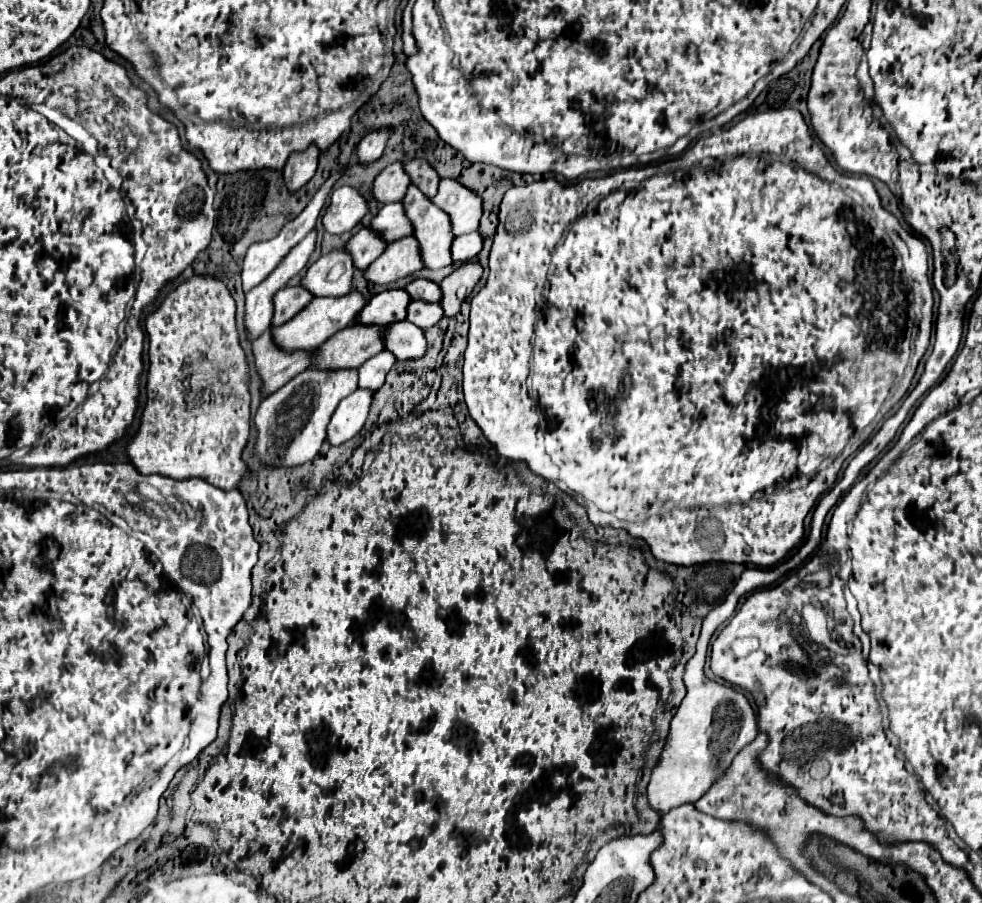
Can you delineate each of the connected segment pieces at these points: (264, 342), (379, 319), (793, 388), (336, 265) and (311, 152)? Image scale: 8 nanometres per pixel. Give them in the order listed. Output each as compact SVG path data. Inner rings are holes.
M266 330L258 340L252 342L252 354L254 354L256 372L262 380L262 386L260 386L262 398L280 390L280 386L284 386L296 374L306 370L310 362L310 352L288 354L276 348L272 342L270 330Z
M404 290L380 292L370 298L370 302L362 308L362 312L358 312L356 322L362 322L362 326L374 326L374 324L386 326L392 322L400 322L406 316L390 316L390 314L394 314L394 312L406 314L408 302L410 302L410 296Z
M794 108L748 116L728 130L700 138L682 156L662 160L660 164L642 168L624 168L604 177L586 178L582 182L570 182L570 184L558 184L556 180L542 180L542 182L534 182L528 186L510 188L504 194L502 204L500 204L498 228L496 228L492 244L494 246L492 246L490 258L488 258L488 268L490 268L488 280L486 280L484 288L470 302L470 306L472 306L470 332L468 332L468 348L464 354L464 400L466 400L472 420L478 424L478 428L482 430L482 434L488 442L496 440L494 448L496 448L498 456L528 462L532 472L546 478L548 482L555 484L562 491L572 494L576 498L576 502L586 508L590 522L594 522L598 526L624 528L628 534L640 534L640 538L644 538L650 544L652 554L658 560L668 562L668 564L694 566L694 564L704 564L704 562L738 562L738 564L754 564L760 568L776 566L802 540L806 514L816 506L820 496L826 494L834 486L844 460L859 450L860 446L873 435L878 422L882 422L886 412L890 412L902 400L902 396L908 392L912 378L916 374L918 362L922 360L922 356L930 344L934 296L932 296L932 286L930 286L928 277L926 246L918 237L904 229L894 215L883 208L870 178L864 175L844 175L828 162L822 148L812 140L812 132L810 132L808 124L804 122L802 114ZM710 154L736 154L738 158L734 158L724 168L724 162L722 164L716 164L716 160L710 162ZM539 287L542 287L542 294L538 294L538 306L536 306L536 294ZM916 296L920 296L922 306L918 304Z
M332 250L308 268L300 286L314 296L346 296L352 290L352 272L352 258L344 250Z
M310 146L304 152L292 154L284 168L286 188L290 192L298 192L302 186L306 186L312 180L316 166L318 166L318 148L316 146Z

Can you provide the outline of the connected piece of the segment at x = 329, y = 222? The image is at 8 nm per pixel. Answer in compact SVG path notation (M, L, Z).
M350 186L336 188L330 196L326 212L322 216L322 226L330 234L342 234L352 230L368 212L366 200Z

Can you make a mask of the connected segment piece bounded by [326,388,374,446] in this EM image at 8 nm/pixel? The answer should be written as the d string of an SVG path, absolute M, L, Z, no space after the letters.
M358 388L356 392L346 396L338 404L338 410L334 412L334 416L326 428L326 442L330 446L340 446L360 432L360 428L364 426L364 420L368 416L372 396L374 396L374 392Z

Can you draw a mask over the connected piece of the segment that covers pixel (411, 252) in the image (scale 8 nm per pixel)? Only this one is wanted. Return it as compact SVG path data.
M406 236L400 242L392 242L376 258L376 262L366 268L364 278L372 284L390 284L406 278L422 268L418 242L414 236Z

